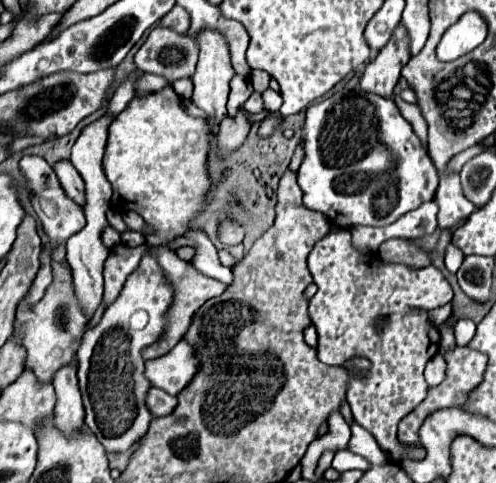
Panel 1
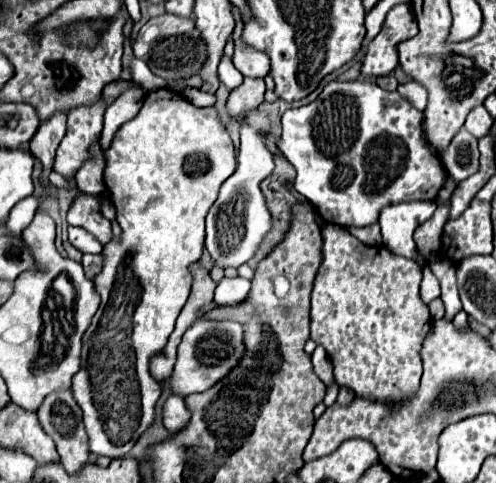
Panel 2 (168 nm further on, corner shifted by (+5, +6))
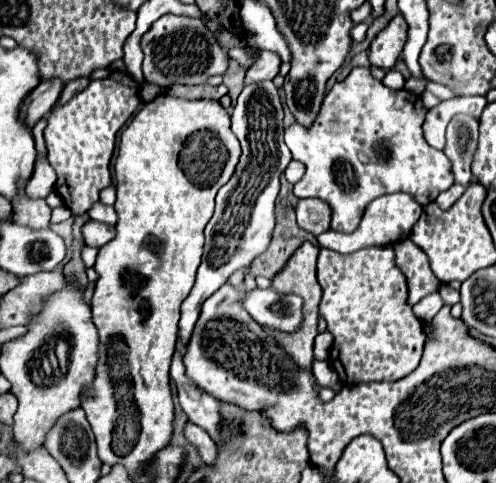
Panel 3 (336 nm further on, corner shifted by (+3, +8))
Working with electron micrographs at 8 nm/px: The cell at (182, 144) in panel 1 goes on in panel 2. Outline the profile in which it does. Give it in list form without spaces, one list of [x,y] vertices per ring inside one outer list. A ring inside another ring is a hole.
[[[161,88],[161,90],[155,90],[155,92],[149,92],[143,100],[143,106],[141,106],[141,112],[125,122],[113,142],[111,142],[111,148],[107,150],[107,168],[105,168],[105,186],[109,190],[109,198],[111,202],[115,204],[117,208],[117,222],[121,226],[121,236],[119,240],[111,240],[103,246],[103,268],[101,272],[93,278],[93,286],[97,290],[97,294],[101,296],[101,306],[99,310],[95,312],[93,320],[91,320],[91,326],[87,328],[85,336],[83,336],[83,354],[81,354],[81,370],[75,374],[73,378],[73,396],[77,400],[77,404],[81,406],[83,410],[83,422],[85,422],[85,428],[87,428],[87,434],[89,434],[89,446],[91,446],[91,452],[97,454],[97,456],[107,456],[107,458],[119,458],[121,454],[127,454],[135,442],[141,438],[141,434],[155,422],[155,406],[157,406],[157,400],[161,396],[161,386],[157,380],[151,378],[149,374],[149,360],[157,354],[163,352],[167,340],[169,340],[169,334],[173,332],[175,328],[175,320],[181,312],[181,308],[185,306],[187,298],[189,298],[189,290],[191,290],[191,270],[189,266],[193,262],[199,262],[201,254],[203,254],[203,242],[205,242],[205,216],[209,212],[209,208],[213,206],[217,194],[219,194],[219,186],[235,172],[235,166],[237,166],[237,160],[235,160],[235,148],[233,148],[233,142],[223,126],[223,122],[219,120],[219,114],[213,106],[209,108],[197,108],[193,106],[191,102],[187,102],[181,94],[169,90],[169,88]],[[191,156],[197,156],[199,160],[199,166],[197,166],[197,172],[191,174],[187,170],[187,160]],[[213,170],[213,178],[209,178],[207,174]]]

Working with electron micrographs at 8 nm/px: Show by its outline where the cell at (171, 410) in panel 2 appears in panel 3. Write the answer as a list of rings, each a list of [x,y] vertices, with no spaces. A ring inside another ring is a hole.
[[[187,422],[185,428],[183,428],[183,434],[185,434],[185,438],[197,448],[197,454],[201,456],[203,462],[207,462],[207,464],[213,464],[213,462],[215,462],[217,446],[213,444],[211,436],[209,436],[203,428],[199,428],[199,426]]]

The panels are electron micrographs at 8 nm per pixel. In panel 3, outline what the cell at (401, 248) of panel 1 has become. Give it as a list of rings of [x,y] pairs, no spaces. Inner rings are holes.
[[[455,184],[455,186],[451,186],[447,192],[441,192],[439,196],[437,196],[437,206],[441,208],[441,210],[449,210],[459,198],[461,198],[461,194],[465,192],[465,186],[459,186],[459,184]]]

